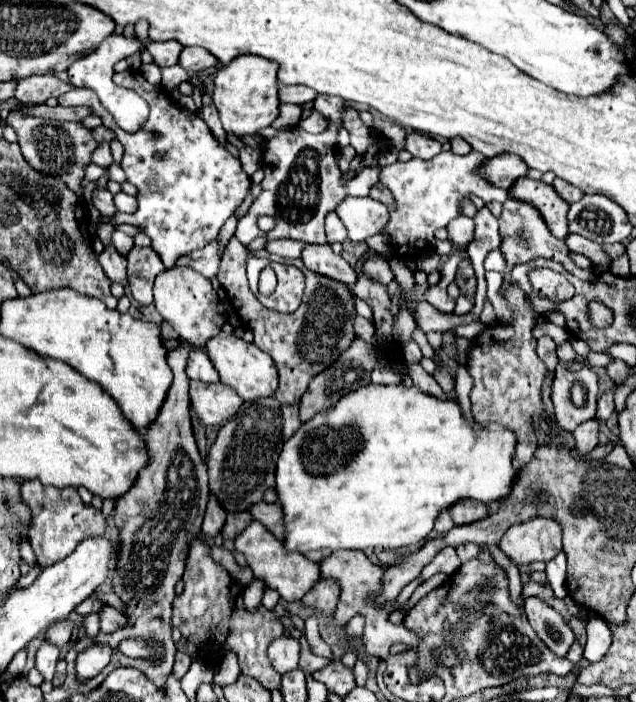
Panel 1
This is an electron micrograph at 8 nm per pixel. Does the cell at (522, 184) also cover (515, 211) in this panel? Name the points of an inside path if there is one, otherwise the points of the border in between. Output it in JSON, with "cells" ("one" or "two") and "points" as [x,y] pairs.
{"cells":"two","points":[[509,197],[533,206],[535,210],[538,210],[538,213],[541,213],[551,234],[555,238],[564,239]]}

